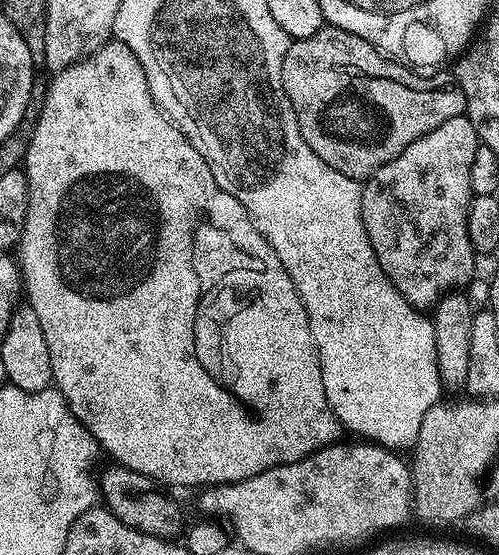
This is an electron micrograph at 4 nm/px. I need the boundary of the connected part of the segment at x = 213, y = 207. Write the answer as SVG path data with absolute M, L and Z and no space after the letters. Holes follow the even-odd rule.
M111 41L111 42L109 42L109 43L105 43L105 44L104 44L104 45L103 45L103 46L102 46L102 47L101 47L101 48L100 48L100 49L99 49L99 51L94 51L94 52L93 52L93 53L91 53L91 54L90 54L90 56L89 56L89 57L87 57L87 58L86 58L86 59L81 59L81 60L80 60L80 61L79 61L79 62L78 62L78 63L71 63L71 64L70 64L70 66L69 66L69 67L65 67L65 69L63 69L63 70L62 70L62 71L60 71L60 72L57 72L57 74L55 74L55 75L54 75L54 76L53 76L53 78L54 78L54 79L53 79L53 78L51 78L51 79L50 79L50 80L49 80L49 83L48 83L48 86L47 86L47 89L46 89L46 93L45 93L45 96L44 96L44 98L43 98L43 101L42 101L42 112L40 112L40 114L38 114L38 118L37 118L37 119L35 119L35 120L34 120L34 122L33 122L33 124L32 124L32 130L31 130L31 132L30 132L30 144L29 144L29 145L28 145L28 149L27 149L27 150L26 150L26 158L25 158L25 160L24 160L24 172L25 172L25 174L26 174L26 179L27 179L27 211L26 211L26 219L25 219L25 220L24 220L24 221L23 221L23 223L22 223L22 236L21 236L21 240L20 240L20 242L19 242L19 243L18 243L18 245L17 245L17 247L16 247L16 259L17 259L17 262L18 262L18 263L19 263L19 264L20 264L20 283L21 283L21 286L22 286L22 287L23 287L23 288L24 288L24 295L25 295L25 291L26 291L26 295L27 295L27 297L28 297L28 298L30 298L30 299L27 299L27 300L28 300L28 305L29 305L29 306L30 306L30 308L31 308L31 309L33 309L33 311L34 311L34 312L35 312L35 313L36 313L36 317L37 317L37 319L38 319L38 320L39 320L39 321L40 321L40 329L44 329L44 341L48 341L48 357L49 357L49 358L50 358L50 364L51 364L51 365L52 365L52 383L53 383L53 386L54 386L54 387L55 387L55 388L56 388L56 390L58 390L58 392L59 392L59 393L61 393L61 395L63 395L63 396L64 396L64 398L66 398L66 402L67 402L67 403L69 403L69 404L70 404L70 412L72 412L72 414L74 414L74 416L76 416L76 418L78 418L78 419L79 419L79 420L80 420L80 422L81 422L81 423L83 423L83 425L85 425L85 426L86 426L86 428L87 428L87 429L88 429L88 430L89 430L89 431L90 431L90 432L92 432L92 433L93 433L93 434L94 434L94 439L95 439L95 440L96 440L96 441L97 441L97 443L98 443L98 446L99 446L99 448L101 448L101 450L102 450L102 451L103 451L103 452L105 452L105 454L106 454L106 451L107 451L107 453L108 453L108 454L110 454L110 455L111 455L111 457L112 457L112 458L114 458L114 459L111 459L111 460L113 460L113 462L114 462L114 463L115 463L115 464L118 464L118 465L121 465L121 466L123 466L123 467L127 467L127 468L128 468L128 469L132 469L132 470L133 470L133 471L135 471L135 472L136 472L136 473L140 473L140 474L141 474L141 475L143 475L143 476L144 476L144 477L148 477L148 478L149 478L149 479L152 479L152 480L154 480L154 482L155 482L155 483L157 483L157 484L159 484L159 485L165 485L165 486L166 486L166 487L167 487L167 488L170 488L170 487L198 487L198 488L197 488L197 489L209 489L209 488L211 488L211 487L213 487L213 486L215 486L215 485L221 485L221 484L223 484L223 483L239 483L239 482L240 482L240 481L244 481L244 480L245 480L245 479L251 479L251 478L252 478L252 477L256 477L256 476L257 476L257 475L259 475L259 474L260 474L260 473L264 473L264 472L265 472L265 471L267 471L267 470L268 470L268 469L272 469L272 468L273 468L273 467L279 467L279 466L280 466L280 465L284 465L284 464L285 464L285 463L295 463L295 462L296 462L296 461L300 461L300 460L301 460L301 459L303 459L303 458L304 458L304 457L308 457L308 456L309 456L309 455L311 455L311 454L312 454L312 453L316 453L316 452L317 452L317 451L319 451L319 450L320 450L320 449L324 449L324 448L325 448L325 447L330 447L330 446L331 446L331 445L333 445L333 443L336 443L336 442L339 442L339 440L341 440L341 439L342 439L342 438L343 438L343 435L344 435L344 428L343 428L343 425L342 425L342 423L341 423L341 421L339 421L339 420L338 420L338 419L337 419L337 417L336 417L336 416L334 416L334 410L333 410L333 409L331 409L331 408L330 408L330 406L329 406L329 405L328 405L328 397L327 397L327 396L326 396L326 394L325 394L325 393L324 393L324 377L323 377L323 376L322 376L322 370L321 370L321 369L320 369L320 357L319 357L319 356L318 356L318 350L317 350L317 349L316 349L316 345L315 345L315 344L314 344L314 338L313 338L313 337L312 337L312 329L311 329L311 328L310 328L310 326L309 326L309 325L308 325L308 313L307 313L307 312L306 312L306 310L305 310L305 309L304 309L304 305L303 305L303 304L302 304L302 298L301 298L301 297L300 297L300 293L299 293L299 292L298 292L298 290L297 290L297 289L296 289L296 285L292 285L292 277L288 277L288 273L287 273L287 272L286 272L286 270L285 270L285 269L284 269L284 265L280 265L280 257L276 257L276 253L275 253L275 252L274 252L274 250L273 250L273 249L272 249L272 245L268 245L268 241L267 241L267 240L266 240L266 238L265 238L265 237L263 237L263 235L262 235L262 234L261 234L261 233L260 233L260 229L256 229L256 225L255 225L255 224L254 224L254 218L253 218L253 217L251 217L251 216L250 216L250 214L248 214L248 213L247 213L247 212L246 212L246 210L245 210L245 209L244 209L244 205L240 205L240 201L236 201L236 197L232 197L232 193L224 193L224 189L220 189L220 185L216 185L216 177L212 177L212 169L208 169L208 161L204 161L204 157L200 157L200 153L199 153L199 152L198 152L198 151L197 151L197 150L196 150L196 149L195 149L195 148L194 148L194 146L193 146L193 145L192 145L192 144L191 144L191 143L190 143L190 142L189 142L189 141L188 141L188 140L187 140L187 139L186 139L186 135L185 135L185 134L184 134L184 133L183 133L183 132L182 132L182 130L180 130L180 129L179 129L179 128L178 128L178 127L177 127L177 125L175 125L175 123L173 123L173 121L171 121L171 119L169 119L169 117L167 117L167 116L166 116L166 115L165 115L165 116L164 116L164 117L163 117L163 119L162 119L162 123L146 123L146 119L118 119L118 111L122 111L122 107L126 107L126 103L130 103L130 99L134 99L134 95L126 95L126 91L134 91L134 79L142 79L142 77L143 77L143 76L144 76L144 75L145 75L145 73L144 73L144 69L143 69L143 68L142 68L142 66L141 66L141 65L140 65L140 61L139 61L139 60L138 60L138 58L137 58L137 57L136 57L136 53L132 53L132 49L128 49L128 45L124 45L124 44L123 44L123 43L120 43L120 42L117 42L117 41ZM176 219L184 219L184 223L182 223L182 225L180 225L180 227L178 227L178 231L188 231L188 233L190 233L190 227L192 227L192 229L196 229L196 227L200 227L200 229L204 229L204 227L208 227L208 225L210 225L210 223L212 223L212 225L214 225L214 227L216 227L216 229L224 229L224 231L228 231L228 233L230 233L230 235L228 235L228 239L230 239L230 241L228 241L228 243L232 243L232 241L234 241L234 239L236 239L236 243L238 243L238 247L240 247L240 259L238 259L238 261L236 261L236 265L238 265L238 267L240 267L240 269L238 269L238 273L232 273L232 275L228 275L228 277L226 277L226 281L224 281L224 283L226 283L226 285L230 285L230 287L232 287L232 289L234 289L234 287L236 287L236 291L228 291L228 301L220 301L220 303L224 303L224 305L218 305L218 303L214 303L214 305L216 305L216 307L218 307L218 311L220 311L220 313L218 313L218 315L222 315L222 317L216 317L216 319L218 319L218 323L226 323L226 325L214 325L214 329L212 329L212 335L214 335L214 339L212 339L212 337L210 337L210 333L208 333L208 335L206 335L206 331L200 331L200 333L204 333L204 335L200 335L200 337L198 337L198 339L194 339L194 333L192 333L192 331L190 331L190 329L194 329L194 327L192 327L192 325L180 325L180 317L176 317L176 311L180 311L180 309L184 309L184 311L188 311L188 313L194 313L194 303L196 303L196 295L194 295L194 283L192 283L192 287L190 287L190 283L188 283L188 281L186 281L186 275L174 275L174 263L170 263L170 261L166 261L166 259L164 259L164 257L166 257L166 237L168 237L168 239L170 239L170 245L174 245L174 237L176 237Z

